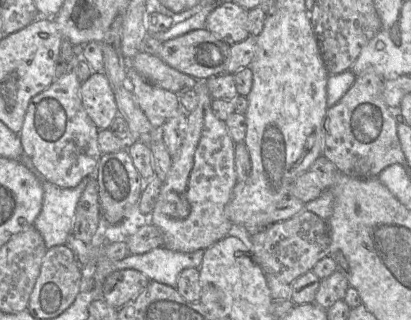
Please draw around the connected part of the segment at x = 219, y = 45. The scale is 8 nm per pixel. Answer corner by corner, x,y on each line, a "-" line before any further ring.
198,29
164,41
157,56
184,74
206,80
224,72
230,47
207,29

